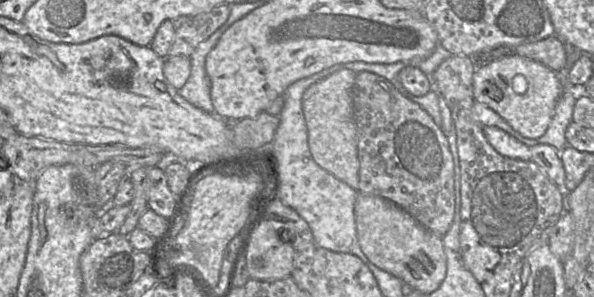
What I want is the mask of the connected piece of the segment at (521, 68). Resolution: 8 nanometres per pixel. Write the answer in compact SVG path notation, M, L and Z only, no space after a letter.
M515 54L478 63L473 75L474 100L495 111L515 131L529 139L538 139L546 133L564 90L558 73Z

